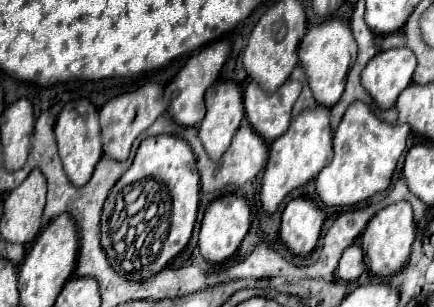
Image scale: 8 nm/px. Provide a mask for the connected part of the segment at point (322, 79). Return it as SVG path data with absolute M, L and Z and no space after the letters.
M330 18L322 24L308 28L306 36L298 46L298 58L302 68L306 70L310 90L318 104L330 108L340 100L346 86L346 76L350 72L350 62L354 62L354 48L356 48L354 36L350 32L350 26L342 18Z

